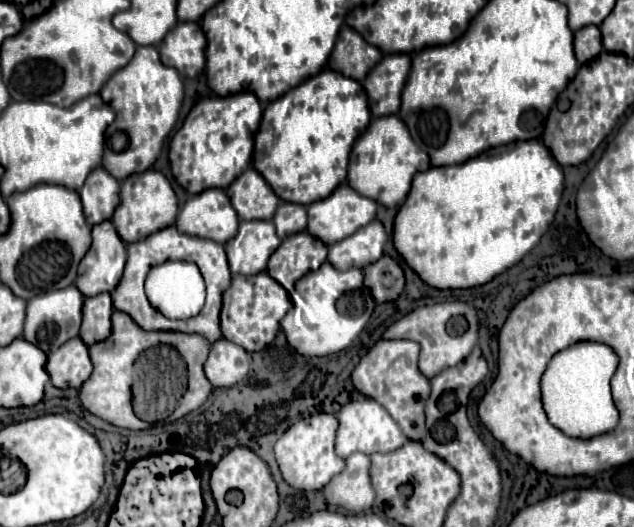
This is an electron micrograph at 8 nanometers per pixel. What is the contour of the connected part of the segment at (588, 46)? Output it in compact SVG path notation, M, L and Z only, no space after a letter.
M595 25L583 27L575 33L575 55L581 65L595 59L601 51L603 51L603 43L601 43L599 27Z

